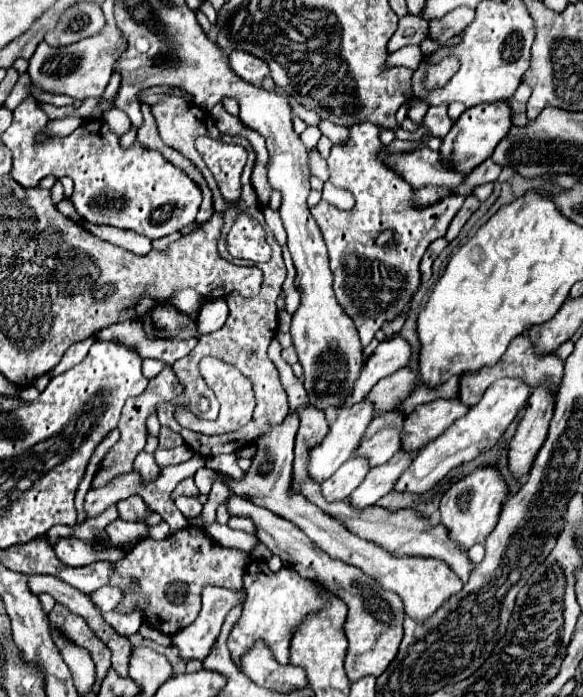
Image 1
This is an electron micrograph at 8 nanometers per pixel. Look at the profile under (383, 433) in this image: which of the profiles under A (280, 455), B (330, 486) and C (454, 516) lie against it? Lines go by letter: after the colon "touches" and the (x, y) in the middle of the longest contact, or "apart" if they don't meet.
A: apart
B: touches (366, 458)
C: apart

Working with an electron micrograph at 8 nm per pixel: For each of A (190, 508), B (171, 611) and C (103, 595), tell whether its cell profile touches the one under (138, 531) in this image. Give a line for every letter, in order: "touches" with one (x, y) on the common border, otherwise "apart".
A: apart
B: touches (136, 543)
C: apart

